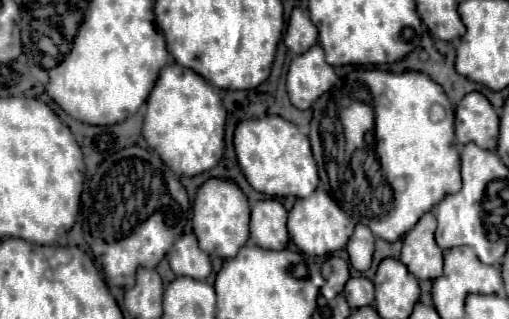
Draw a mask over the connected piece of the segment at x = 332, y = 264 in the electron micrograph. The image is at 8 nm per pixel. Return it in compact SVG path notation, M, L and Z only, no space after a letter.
M328 257L322 265L322 277L324 277L324 285L322 285L322 295L326 299L334 299L338 293L342 293L344 283L348 281L350 273L348 273L348 263L342 257Z

